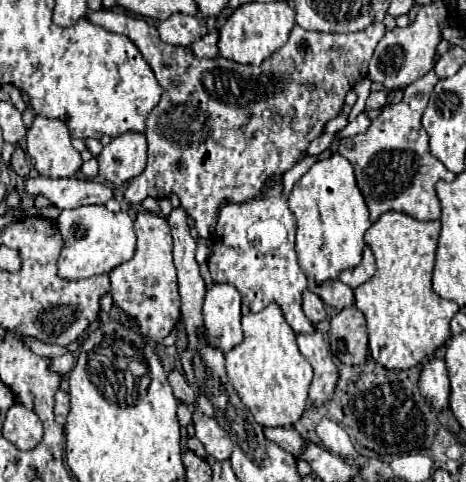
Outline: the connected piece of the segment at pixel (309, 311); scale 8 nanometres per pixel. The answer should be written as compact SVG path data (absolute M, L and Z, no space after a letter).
M304 290L304 296L302 296L302 310L306 314L306 318L312 322L312 324L318 324L320 320L326 318L326 310L324 310L324 302L310 290Z

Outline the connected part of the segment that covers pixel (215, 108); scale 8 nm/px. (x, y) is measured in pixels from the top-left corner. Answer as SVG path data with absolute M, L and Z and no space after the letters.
M90 10L88 20L110 32L128 36L150 64L158 84L164 88L158 106L146 120L144 134L148 138L148 166L140 176L128 182L124 202L140 204L148 196L160 200L176 194L186 214L194 218L200 238L208 238L212 234L208 228L214 228L218 206L224 200L230 204L246 204L252 198L264 196L266 184L272 176L282 176L306 158L308 144L324 132L332 118L340 116L348 90L352 90L358 80L366 78L372 52L384 36L384 24L380 22L354 34L324 34L294 26L288 42L264 60L262 66L242 66L222 56L212 60L196 58L182 46L168 46L166 42L160 42L156 28L142 18L112 10Z

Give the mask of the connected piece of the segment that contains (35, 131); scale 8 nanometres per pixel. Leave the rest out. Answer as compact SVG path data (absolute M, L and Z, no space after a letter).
M36 116L26 134L26 152L40 176L68 178L80 170L82 156L70 140L64 122Z

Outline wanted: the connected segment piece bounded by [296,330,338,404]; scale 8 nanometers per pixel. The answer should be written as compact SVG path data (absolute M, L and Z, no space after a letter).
M314 330L310 334L298 334L296 340L300 354L314 370L314 378L310 384L310 400L314 404L324 404L332 396L338 380L338 368L332 362L328 342L320 330Z

